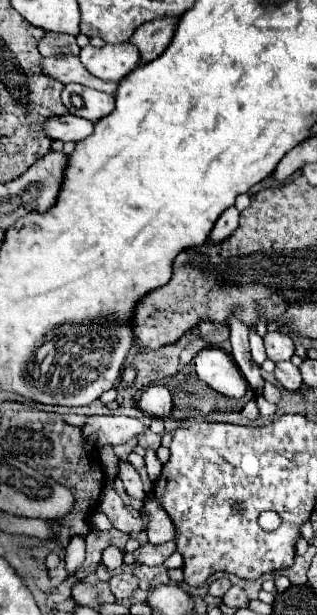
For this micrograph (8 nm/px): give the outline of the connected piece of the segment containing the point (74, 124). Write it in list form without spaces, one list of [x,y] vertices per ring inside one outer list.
[[[67,113],[67,115],[47,119],[43,129],[49,139],[69,143],[69,141],[79,141],[79,139],[89,137],[93,133],[93,123],[83,117]]]

